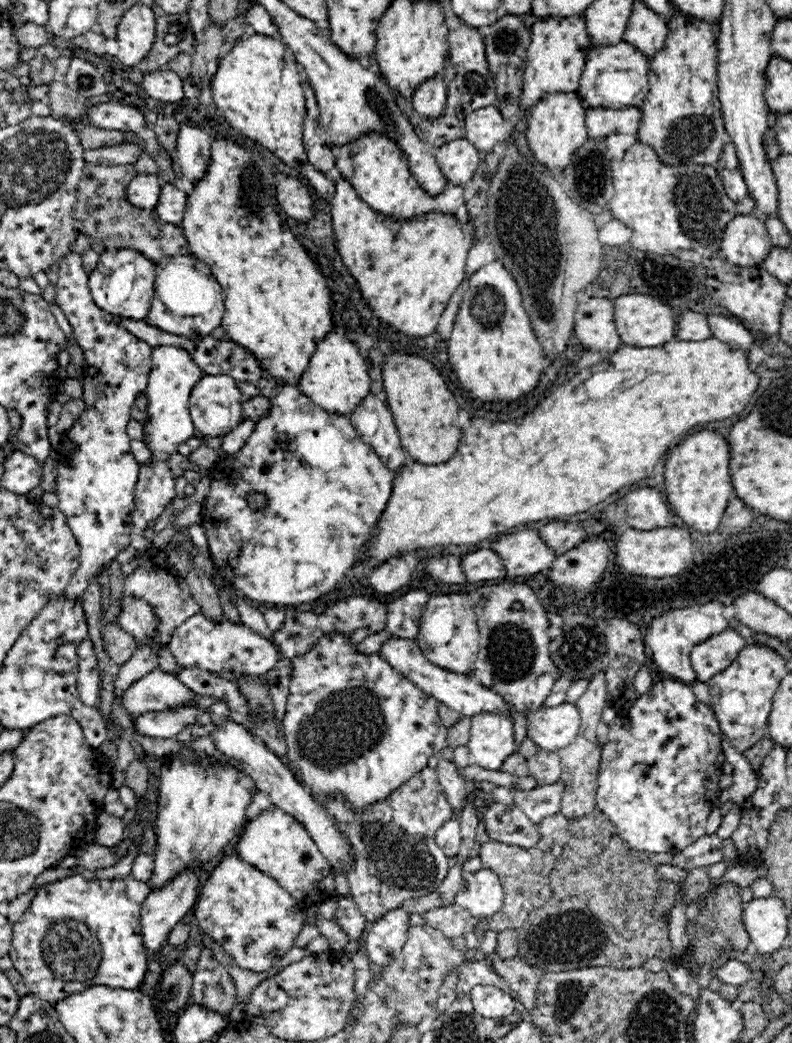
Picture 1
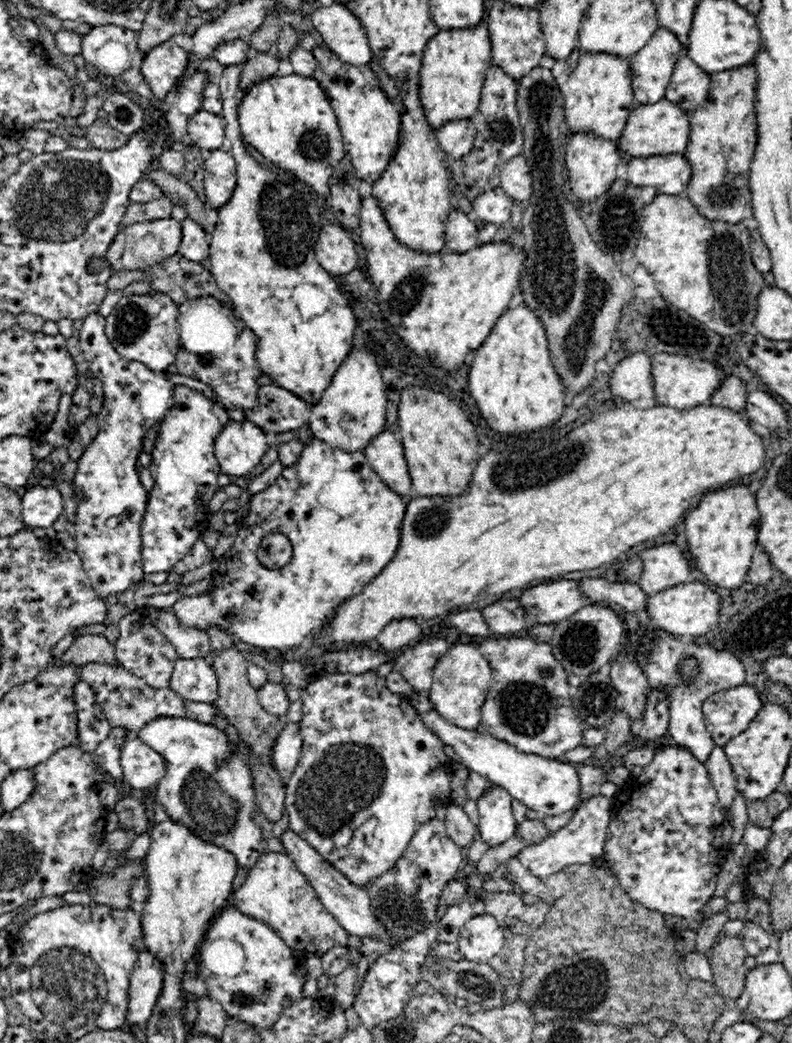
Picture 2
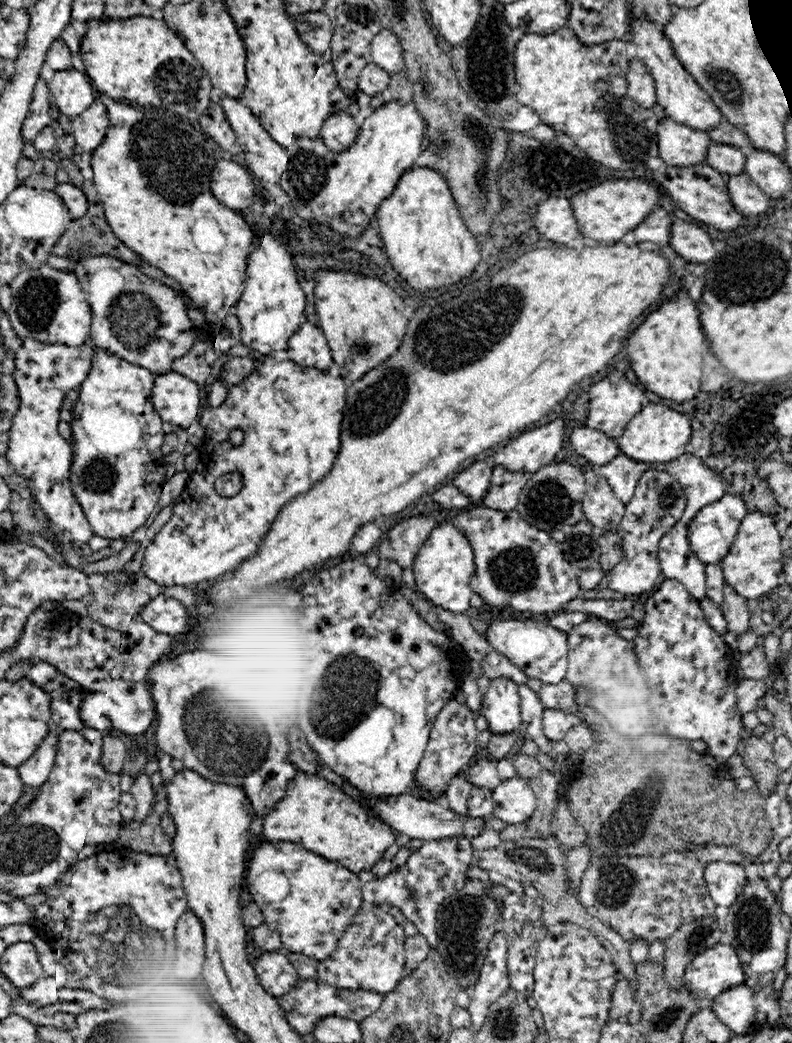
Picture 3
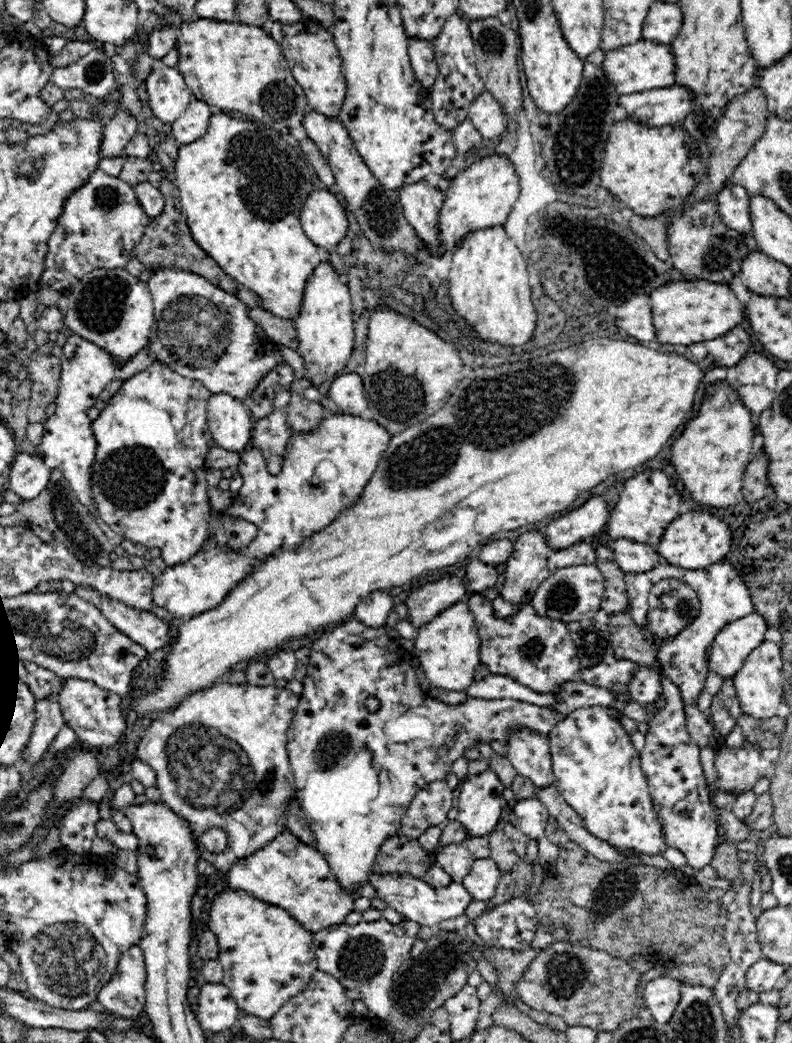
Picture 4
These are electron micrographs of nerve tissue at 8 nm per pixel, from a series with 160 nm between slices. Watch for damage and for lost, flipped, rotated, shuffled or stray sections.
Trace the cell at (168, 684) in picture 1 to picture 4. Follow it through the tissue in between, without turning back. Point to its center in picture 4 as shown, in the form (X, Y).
(222, 760)

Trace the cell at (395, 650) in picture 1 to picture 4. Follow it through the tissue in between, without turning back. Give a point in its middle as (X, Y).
(530, 753)

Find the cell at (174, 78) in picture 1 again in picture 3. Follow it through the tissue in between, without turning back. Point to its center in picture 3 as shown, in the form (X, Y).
(71, 91)

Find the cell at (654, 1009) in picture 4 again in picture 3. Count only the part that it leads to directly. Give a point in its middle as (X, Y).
(724, 880)

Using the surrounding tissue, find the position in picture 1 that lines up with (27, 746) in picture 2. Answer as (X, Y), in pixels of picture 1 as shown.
(19, 714)

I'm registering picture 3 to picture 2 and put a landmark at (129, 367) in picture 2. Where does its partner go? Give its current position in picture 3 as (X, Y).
(45, 338)

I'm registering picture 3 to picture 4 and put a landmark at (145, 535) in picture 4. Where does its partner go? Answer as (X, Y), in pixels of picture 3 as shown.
(120, 532)

